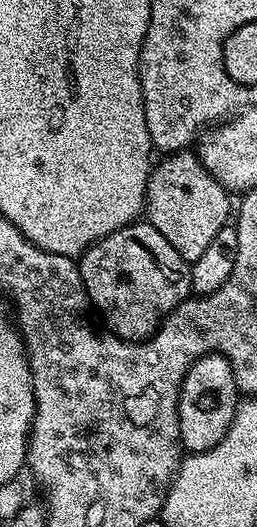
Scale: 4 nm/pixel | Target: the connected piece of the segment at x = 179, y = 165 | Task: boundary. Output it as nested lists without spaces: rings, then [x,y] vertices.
[[[190,149],[168,154],[163,163],[152,169],[147,179],[147,196],[145,199],[145,218],[150,222],[187,263],[193,263],[201,257],[213,236],[228,225],[233,214],[232,195],[217,179],[203,167],[198,153]]]

